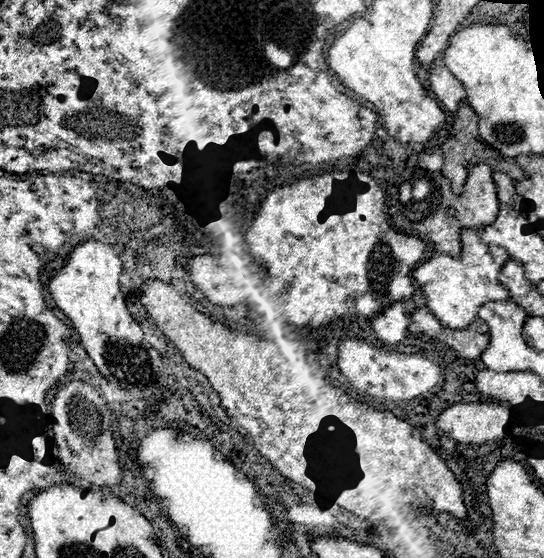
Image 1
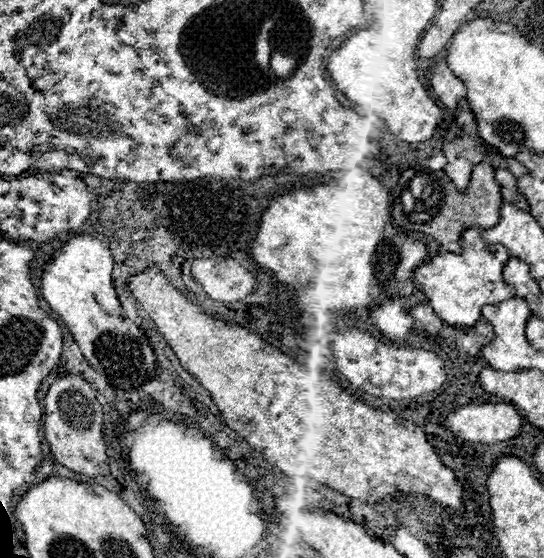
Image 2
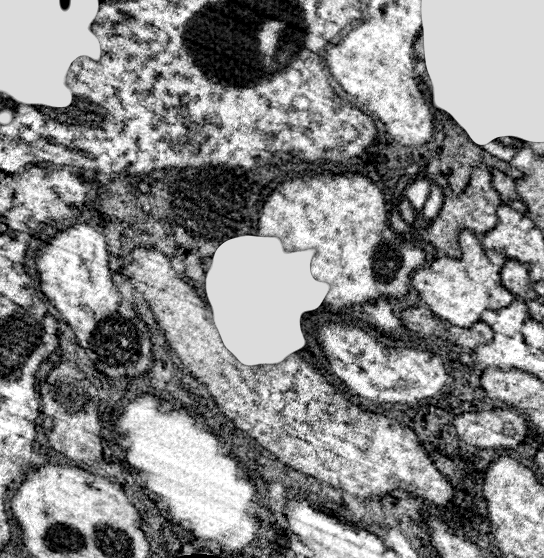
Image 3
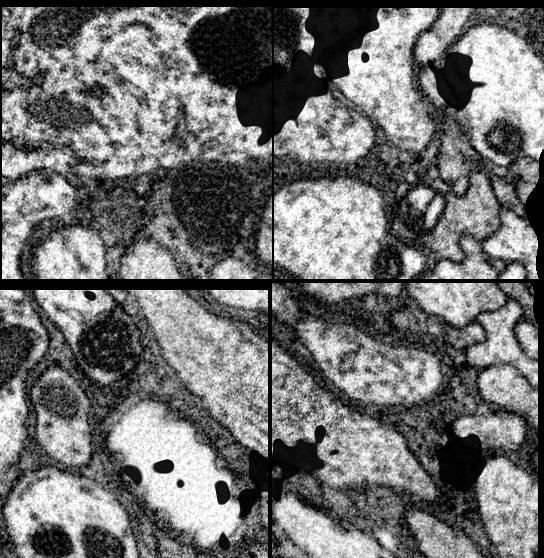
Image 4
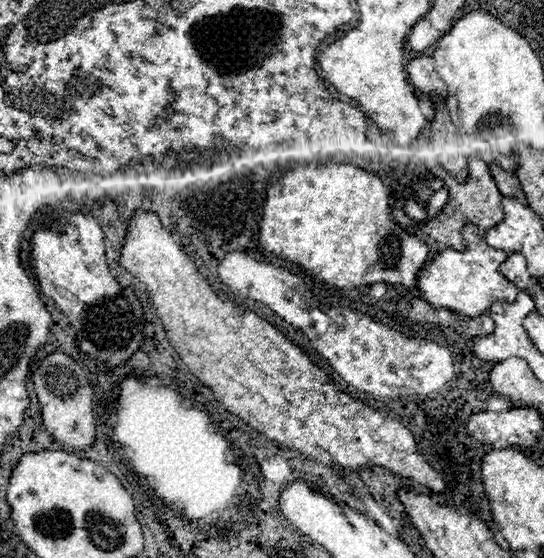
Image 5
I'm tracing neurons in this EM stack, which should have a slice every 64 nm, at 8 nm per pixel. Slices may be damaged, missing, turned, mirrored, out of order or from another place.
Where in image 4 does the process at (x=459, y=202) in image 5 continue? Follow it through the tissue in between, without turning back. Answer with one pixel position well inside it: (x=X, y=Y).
(x=478, y=213)

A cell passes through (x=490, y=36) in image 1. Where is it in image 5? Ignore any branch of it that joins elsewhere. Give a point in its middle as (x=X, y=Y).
(x=498, y=94)

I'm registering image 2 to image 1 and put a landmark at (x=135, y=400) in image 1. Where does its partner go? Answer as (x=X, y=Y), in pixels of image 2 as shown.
(x=131, y=399)

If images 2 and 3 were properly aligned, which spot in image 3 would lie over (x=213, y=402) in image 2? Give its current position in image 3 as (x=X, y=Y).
(x=214, y=396)

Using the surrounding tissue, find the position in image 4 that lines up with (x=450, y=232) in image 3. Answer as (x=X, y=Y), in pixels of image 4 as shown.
(x=452, y=239)

